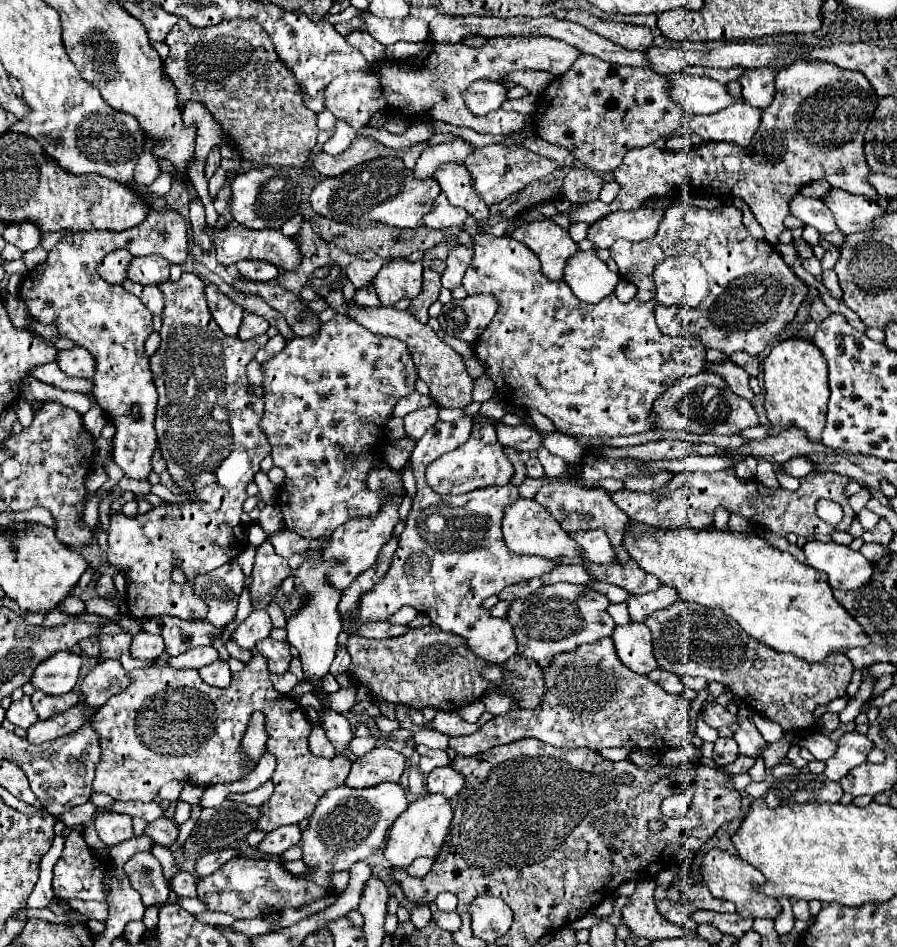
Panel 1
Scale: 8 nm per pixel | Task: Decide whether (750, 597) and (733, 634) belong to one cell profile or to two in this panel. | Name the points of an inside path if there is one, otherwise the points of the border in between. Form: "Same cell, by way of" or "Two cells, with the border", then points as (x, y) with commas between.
Two cells, with the border (725, 618), (735, 620), (743, 631), (746, 631), (759, 643), (766, 645), (766, 648), (774, 649), (774, 652), (785, 653)

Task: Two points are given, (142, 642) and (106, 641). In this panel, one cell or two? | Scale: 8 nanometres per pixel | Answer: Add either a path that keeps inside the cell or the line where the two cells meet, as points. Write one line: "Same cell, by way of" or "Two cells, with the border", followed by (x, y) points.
Two cells, with the border (134, 636), (133, 640), (131, 641), (129, 649), (131, 657), (145, 661), (156, 660)

